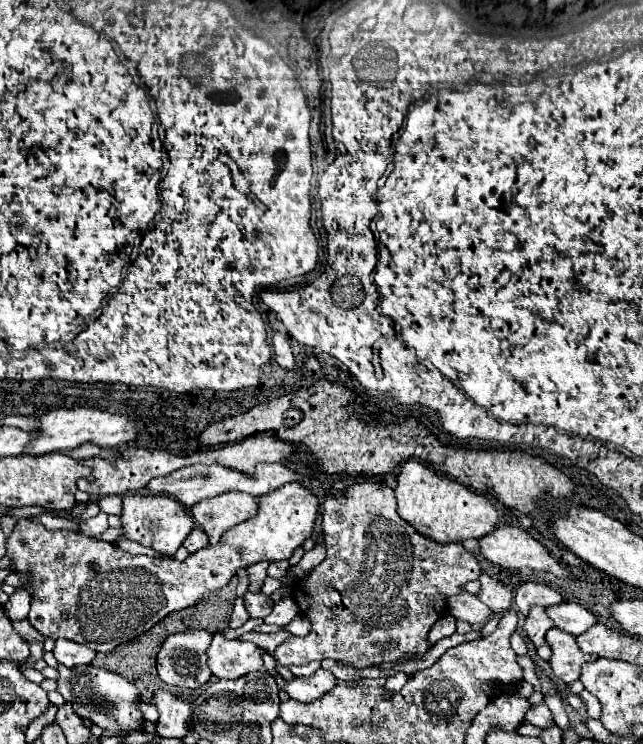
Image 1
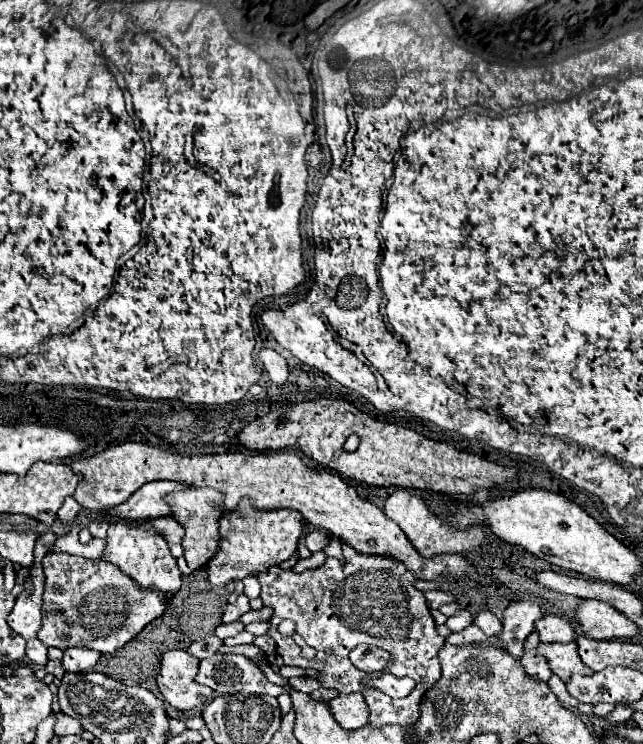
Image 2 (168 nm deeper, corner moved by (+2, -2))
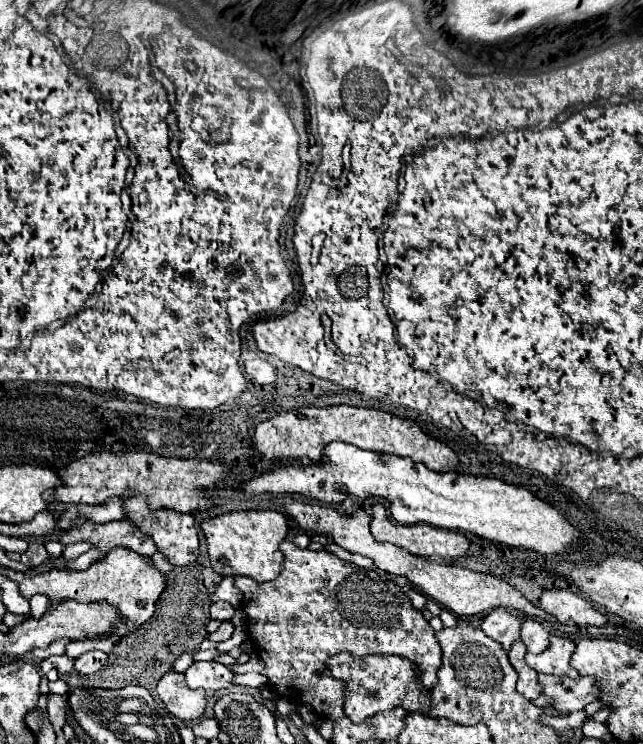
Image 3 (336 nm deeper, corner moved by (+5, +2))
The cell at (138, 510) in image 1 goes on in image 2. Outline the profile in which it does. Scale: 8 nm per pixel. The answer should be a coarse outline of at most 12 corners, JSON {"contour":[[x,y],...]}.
{"contour":[[116,520],[102,558],[142,590],[174,596],[182,574],[158,532]]}

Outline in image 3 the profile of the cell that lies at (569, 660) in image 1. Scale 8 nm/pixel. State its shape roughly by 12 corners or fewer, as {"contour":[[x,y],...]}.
{"contour":[[551,636],[551,646],[525,660],[537,672],[579,678],[569,664],[575,642]]}

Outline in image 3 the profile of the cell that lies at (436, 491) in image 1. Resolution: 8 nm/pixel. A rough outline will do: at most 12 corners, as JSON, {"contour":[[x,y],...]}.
{"contour":[[387,504],[373,506],[371,532],[425,558],[467,552],[463,532],[399,524]]}

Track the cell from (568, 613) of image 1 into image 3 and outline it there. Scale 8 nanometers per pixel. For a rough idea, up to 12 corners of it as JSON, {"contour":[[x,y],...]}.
{"contour":[[527,618],[521,640],[539,654],[549,648],[551,630],[539,620]]}

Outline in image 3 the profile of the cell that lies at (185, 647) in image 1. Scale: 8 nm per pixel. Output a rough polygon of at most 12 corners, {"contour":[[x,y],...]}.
{"contour":[[181,672],[157,684],[165,708],[181,720],[205,712],[205,690],[191,690]]}

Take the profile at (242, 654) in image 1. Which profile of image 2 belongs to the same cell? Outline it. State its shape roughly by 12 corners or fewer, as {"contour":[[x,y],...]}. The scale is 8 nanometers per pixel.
{"contour":[[212,654],[200,660],[198,684],[216,694],[292,692],[274,686],[246,658]]}

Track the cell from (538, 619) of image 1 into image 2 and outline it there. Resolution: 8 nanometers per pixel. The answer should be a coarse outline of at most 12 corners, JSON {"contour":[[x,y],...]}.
{"contour":[[538,632],[524,642],[524,672],[538,682],[550,680],[548,662],[538,656]]}

